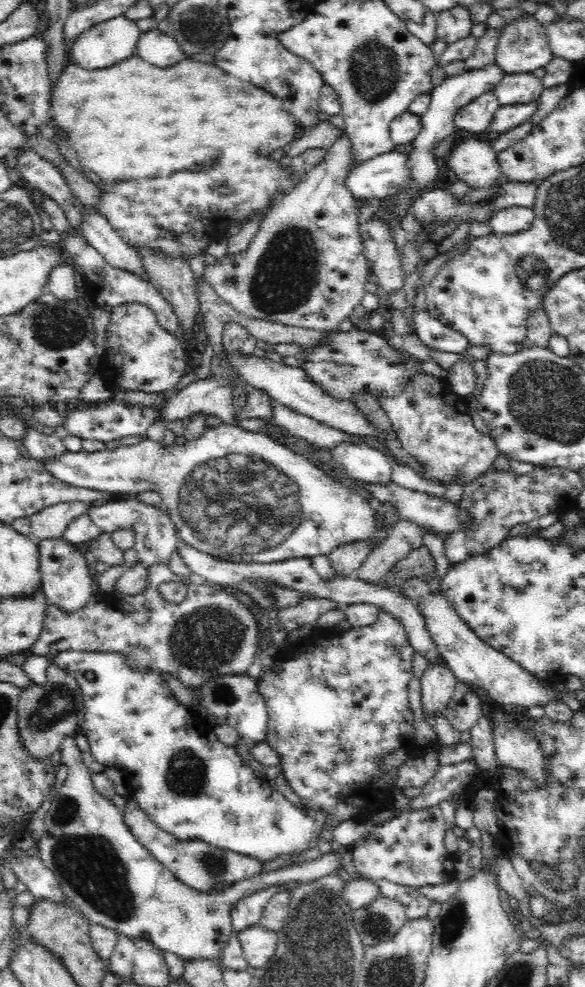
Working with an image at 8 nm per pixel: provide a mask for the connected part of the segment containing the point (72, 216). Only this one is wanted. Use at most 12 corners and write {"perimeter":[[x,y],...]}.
{"perimeter":[[32,149],[15,152],[21,177],[60,203],[80,233],[81,218],[61,172]]}

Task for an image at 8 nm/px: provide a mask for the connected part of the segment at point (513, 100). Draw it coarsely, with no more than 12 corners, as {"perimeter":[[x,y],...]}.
{"perimeter":[[504,76],[493,92],[501,106],[538,101],[540,78]]}

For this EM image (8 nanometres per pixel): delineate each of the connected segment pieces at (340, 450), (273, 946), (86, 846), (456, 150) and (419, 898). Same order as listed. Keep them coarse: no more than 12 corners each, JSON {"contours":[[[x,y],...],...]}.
{"contours":[[[366,444],[330,449],[350,477],[386,484],[392,476],[387,454]],[[258,924],[237,939],[251,970],[277,952],[277,933]],[[74,735],[36,842],[91,924],[218,961],[233,902],[340,871],[343,854],[224,892],[178,880],[95,790]],[[463,134],[450,170],[472,188],[500,176],[495,150]],[[375,880],[384,897],[404,906],[406,919],[426,917],[434,901],[412,886]]]}

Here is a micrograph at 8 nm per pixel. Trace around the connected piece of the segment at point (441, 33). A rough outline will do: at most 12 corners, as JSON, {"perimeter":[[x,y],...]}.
{"perimeter":[[469,9],[437,12],[435,37],[446,46],[468,37]]}

